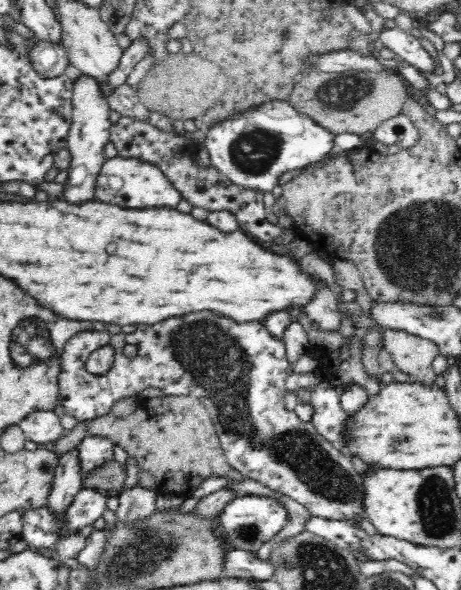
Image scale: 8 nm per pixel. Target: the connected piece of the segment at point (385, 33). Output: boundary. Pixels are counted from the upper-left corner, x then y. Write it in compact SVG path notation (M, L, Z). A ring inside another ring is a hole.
M395 25L394 28L385 27L377 34L384 46L395 52L396 56L405 59L415 68L433 72L433 60L418 38Z

